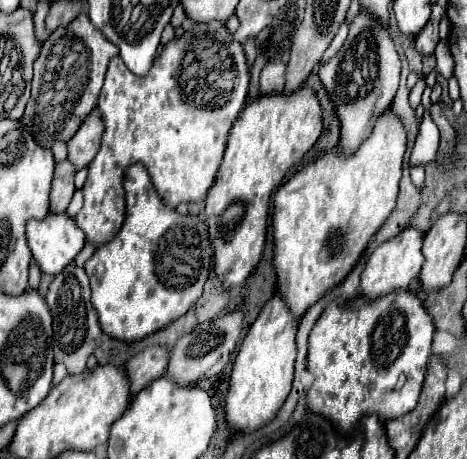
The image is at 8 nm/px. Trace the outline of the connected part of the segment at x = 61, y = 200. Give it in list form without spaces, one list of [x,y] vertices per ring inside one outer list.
[[[68,160],[56,164],[52,190],[50,190],[50,212],[52,214],[66,212],[72,200],[72,194],[74,194],[74,174],[76,170]]]

